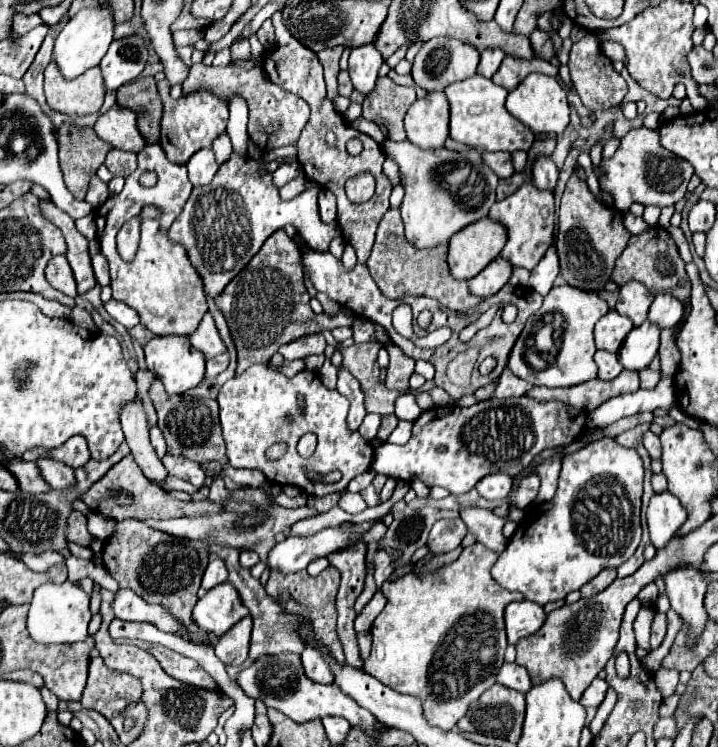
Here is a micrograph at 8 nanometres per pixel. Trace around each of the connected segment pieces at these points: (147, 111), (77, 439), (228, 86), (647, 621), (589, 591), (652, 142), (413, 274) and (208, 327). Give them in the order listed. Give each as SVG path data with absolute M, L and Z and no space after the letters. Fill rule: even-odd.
M139 78L117 90L117 104L137 114L137 128L147 144L159 142L159 116L161 102L155 78Z
M73 436L65 444L61 444L59 448L53 448L53 450L45 450L45 448L39 448L39 446L37 446L37 450L27 450L23 454L23 460L37 460L41 456L59 460L59 462L71 466L71 468L79 468L91 458L91 454L87 450L87 442L81 436Z
M193 64L189 78L183 82L183 94L195 92L199 88L207 88L221 98L229 98L231 94L241 94L249 104L249 138L263 150L273 150L279 146L295 144L310 116L307 103L298 97L285 92L277 84L273 84L263 68L243 68L243 66L206 66ZM223 86L223 88L213 88Z
M641 604L641 610L635 618L635 636L637 636L637 644L643 646L647 652L651 650L649 646L649 632L651 632L651 622L655 616L655 608L653 606L645 606Z
M615 568L603 570L601 574L597 574L597 578L593 578L591 582L587 582L587 584L579 590L579 592L581 592L581 598L591 598L591 596L599 594L599 592L605 590L615 578L617 578L617 570L615 570Z
M641 126L629 130L613 158L603 158L599 168L593 172L599 180L601 190L613 196L615 208L627 212L633 202L639 202L643 206L653 204L659 208L679 202L687 192L687 184L693 176L693 166L689 166L689 162L685 162L683 158L677 158L677 154L663 150L657 130Z
M389 208L387 214L381 218L377 228L377 240L367 260L367 268L381 288L381 292L388 298L399 299L407 295L431 296L443 304L443 308L453 312L467 312L479 304L479 298L469 294L467 282L453 280L447 266L447 246L435 246L429 250L417 250L409 246L399 210Z
M207 312L203 316L199 328L189 336L189 340L191 340L191 344L197 350L201 350L205 354L207 360L213 358L213 356L217 356L217 354L223 354L227 350L225 344L223 344L223 340L221 340L221 336L219 336L219 330L217 330L217 326L213 322L211 312Z

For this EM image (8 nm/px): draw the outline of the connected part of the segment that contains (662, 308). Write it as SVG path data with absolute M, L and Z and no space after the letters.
M657 294L649 308L649 320L655 322L659 328L673 328L681 316L683 302L673 298L671 294Z

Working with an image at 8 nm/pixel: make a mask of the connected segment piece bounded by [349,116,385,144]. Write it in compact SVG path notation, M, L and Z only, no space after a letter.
M359 116L357 120L353 120L353 122L349 122L349 126L353 126L355 130L359 130L359 132L363 132L363 134L367 134L367 136L373 136L379 144L385 140L385 136L383 136L383 132L373 124L373 122L369 122L369 120L365 120L363 116Z

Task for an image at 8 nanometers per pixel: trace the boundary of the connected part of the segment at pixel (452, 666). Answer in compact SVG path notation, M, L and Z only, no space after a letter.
M477 542L463 548L461 556L455 562L437 568L433 574L407 574L395 582L385 582L381 586L387 598L387 606L373 622L373 646L363 670L367 674L373 674L373 678L383 682L385 686L419 698L427 722L441 730L451 730L467 712L469 704L495 684L497 670L503 664L507 648L503 610L509 602L523 600L523 594L509 592L493 580L491 566L495 564L495 560L497 554L485 550L485 546Z

